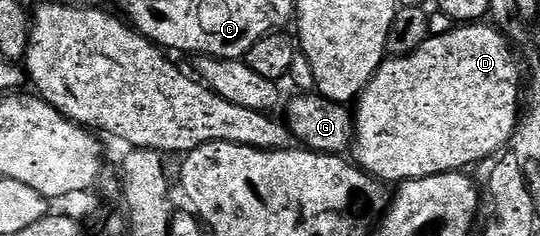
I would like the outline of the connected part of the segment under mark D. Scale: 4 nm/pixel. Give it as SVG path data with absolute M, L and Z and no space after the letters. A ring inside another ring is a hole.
M464 22L453 26L441 36L429 36L428 40L407 56L385 59L374 78L360 93L354 104L354 160L365 172L375 176L381 182L396 180L421 180L431 176L440 176L444 172L468 170L471 164L484 160L487 156L495 157L516 134L516 125L522 115L522 80L520 84L520 64L512 53L513 45L501 29L488 22Z

